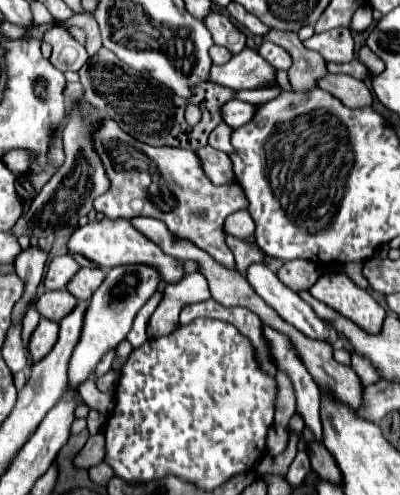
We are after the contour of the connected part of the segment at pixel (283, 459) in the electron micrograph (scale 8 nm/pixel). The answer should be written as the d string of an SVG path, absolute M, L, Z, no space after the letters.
M289 431L289 441L287 444L287 449L276 457L270 455L265 456L257 464L257 472L259 474L274 474L285 476L290 464L292 463L298 449L297 445L299 438L293 431Z

